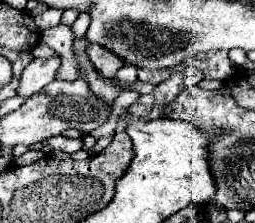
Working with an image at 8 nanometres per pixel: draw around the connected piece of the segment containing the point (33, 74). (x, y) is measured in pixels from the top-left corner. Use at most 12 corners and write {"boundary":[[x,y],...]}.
{"boundary":[[35,58],[19,78],[17,96],[33,96],[55,80],[61,62]]}

